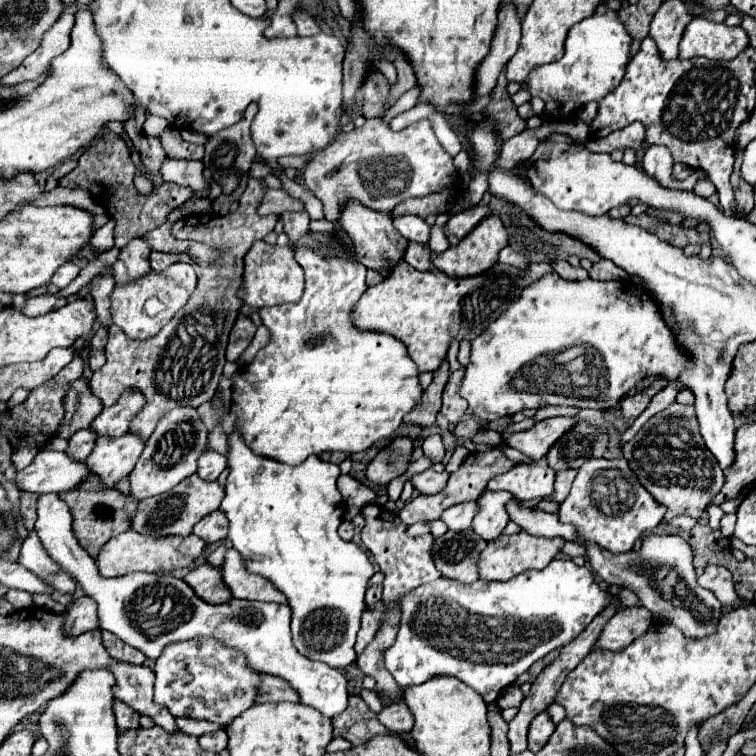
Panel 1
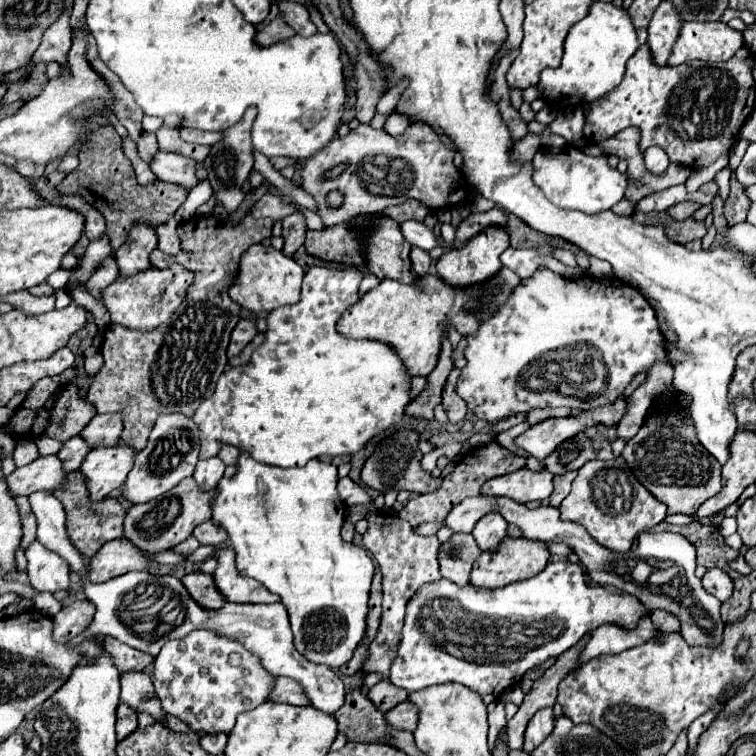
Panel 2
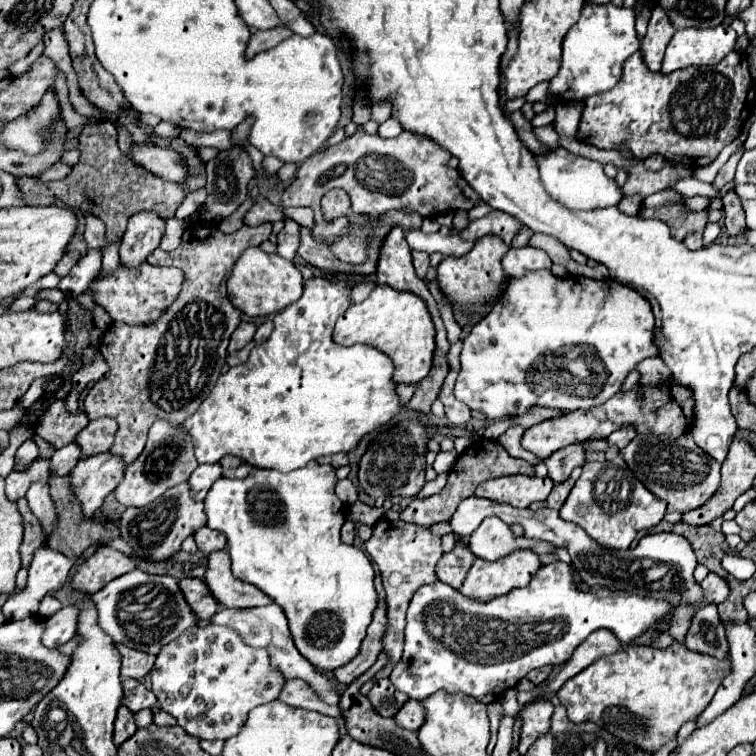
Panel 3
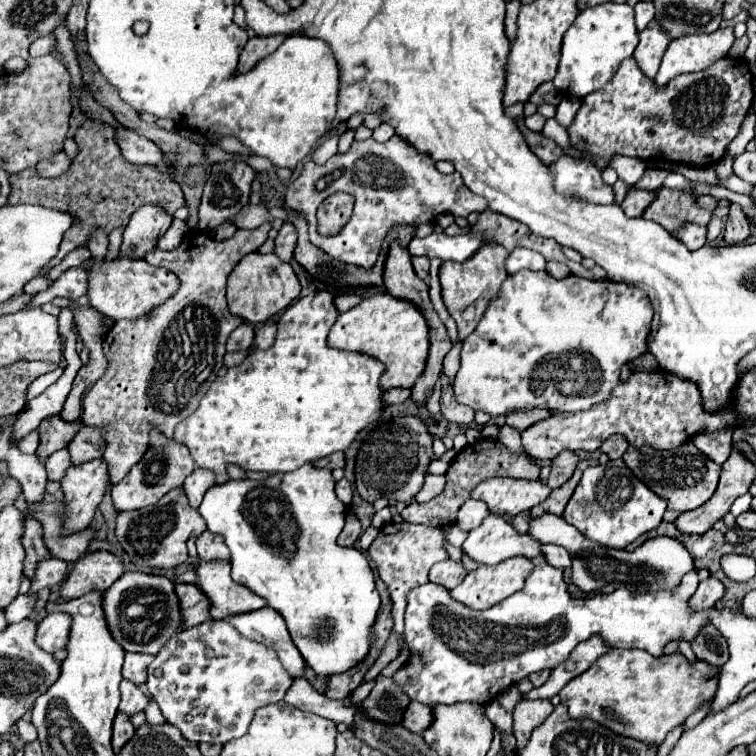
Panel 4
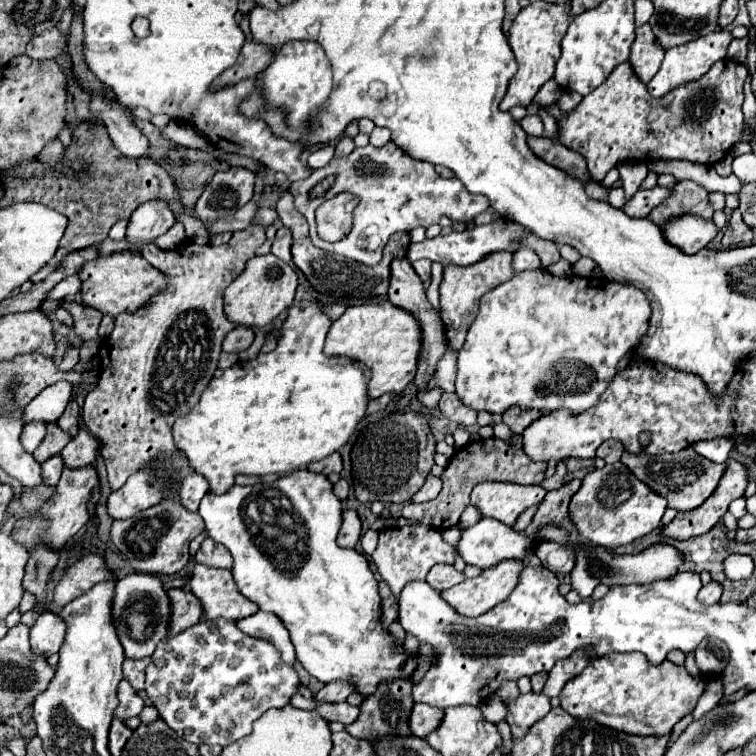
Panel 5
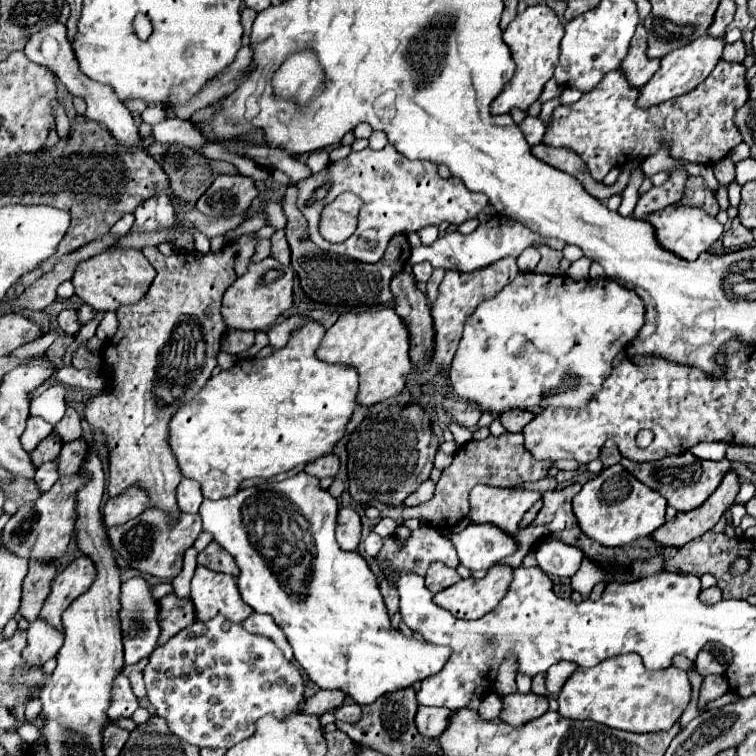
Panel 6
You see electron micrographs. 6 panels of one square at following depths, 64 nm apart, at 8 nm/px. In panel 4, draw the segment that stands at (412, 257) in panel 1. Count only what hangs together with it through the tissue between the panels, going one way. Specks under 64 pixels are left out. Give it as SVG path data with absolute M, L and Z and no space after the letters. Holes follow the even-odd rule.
M416 256L412 258L412 264L414 264L414 270L418 274L418 278L426 278L428 276L428 266L430 266L430 260L426 256Z

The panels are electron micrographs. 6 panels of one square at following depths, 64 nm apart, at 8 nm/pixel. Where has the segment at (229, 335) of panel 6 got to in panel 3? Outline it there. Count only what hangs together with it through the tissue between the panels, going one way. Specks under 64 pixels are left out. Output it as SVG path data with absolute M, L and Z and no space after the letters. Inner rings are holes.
M240 322L238 330L236 330L236 332L232 334L232 338L230 338L228 352L232 354L232 352L242 350L242 348L254 338L254 334L256 334L256 324L254 324L254 322Z

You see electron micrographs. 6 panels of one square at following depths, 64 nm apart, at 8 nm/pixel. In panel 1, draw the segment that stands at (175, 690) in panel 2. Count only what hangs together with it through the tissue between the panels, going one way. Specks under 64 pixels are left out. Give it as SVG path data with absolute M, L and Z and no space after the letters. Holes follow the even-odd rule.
M212 638L176 642L164 648L154 666L158 704L164 704L174 716L190 716L228 726L240 712L254 704L258 674L250 670L244 656Z

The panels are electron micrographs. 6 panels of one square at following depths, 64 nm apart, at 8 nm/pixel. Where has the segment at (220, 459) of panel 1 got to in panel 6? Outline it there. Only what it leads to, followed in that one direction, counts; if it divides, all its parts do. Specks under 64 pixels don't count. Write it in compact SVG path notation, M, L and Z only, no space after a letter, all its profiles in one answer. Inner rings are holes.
M184 478L176 490L176 496L178 496L178 508L182 512L190 512L190 514L196 514L198 508L200 508L200 502L202 502L202 492L200 492L200 486L196 484L196 480L188 480Z

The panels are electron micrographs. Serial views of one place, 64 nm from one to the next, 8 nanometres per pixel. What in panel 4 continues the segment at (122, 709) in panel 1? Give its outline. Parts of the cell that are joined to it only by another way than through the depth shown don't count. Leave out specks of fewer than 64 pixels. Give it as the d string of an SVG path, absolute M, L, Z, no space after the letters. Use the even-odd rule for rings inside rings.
M118 712L116 718L114 718L114 734L112 734L112 748L114 748L116 754L118 754L120 748L126 744L126 740L128 740L130 736L134 736L134 732L136 732L136 728L132 726L130 716L124 714L124 712Z

